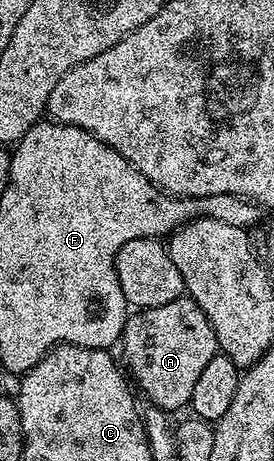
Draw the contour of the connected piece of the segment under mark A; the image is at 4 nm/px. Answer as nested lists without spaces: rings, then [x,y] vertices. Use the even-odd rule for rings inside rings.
[[[184,294],[173,302],[165,302],[165,306],[132,311],[123,327],[122,348],[121,360],[134,387],[140,393],[143,391],[154,407],[174,414],[178,408],[186,409],[190,405],[193,386],[205,370],[209,358],[219,352],[219,343],[201,306]]]

